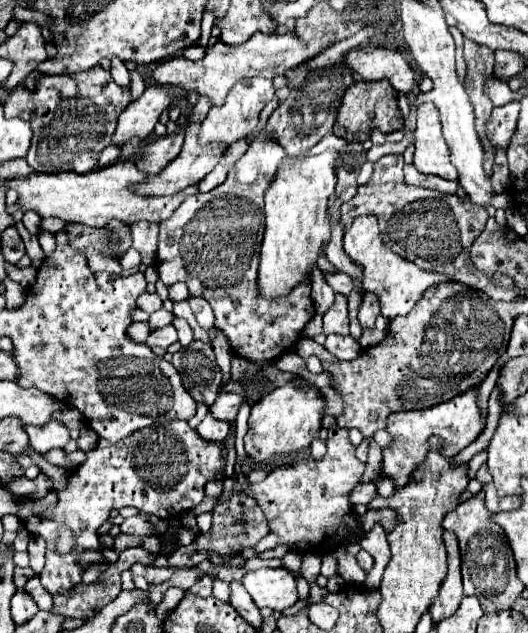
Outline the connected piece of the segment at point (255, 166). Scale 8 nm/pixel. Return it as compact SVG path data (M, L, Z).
M263 128L223 184L207 194L187 196L171 218L159 222L159 278L165 284L185 282L191 296L205 298L215 312L215 326L225 332L233 352L257 364L287 352L315 314L311 282L297 284L287 296L275 300L261 298L257 290L259 244L265 230L263 194L283 156L287 156L283 146L275 144Z

